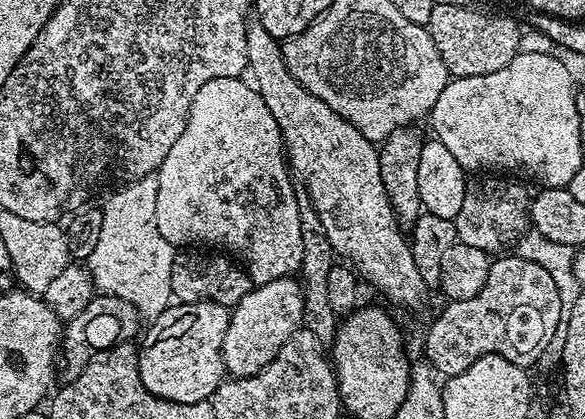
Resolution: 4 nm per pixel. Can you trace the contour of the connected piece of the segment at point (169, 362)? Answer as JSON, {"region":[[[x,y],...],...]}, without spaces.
{"region":[[[212,301],[175,303],[154,318],[142,334],[143,346],[140,344],[137,349],[143,386],[153,396],[173,403],[197,403],[211,398],[225,379],[223,344],[230,318],[228,306]]]}

